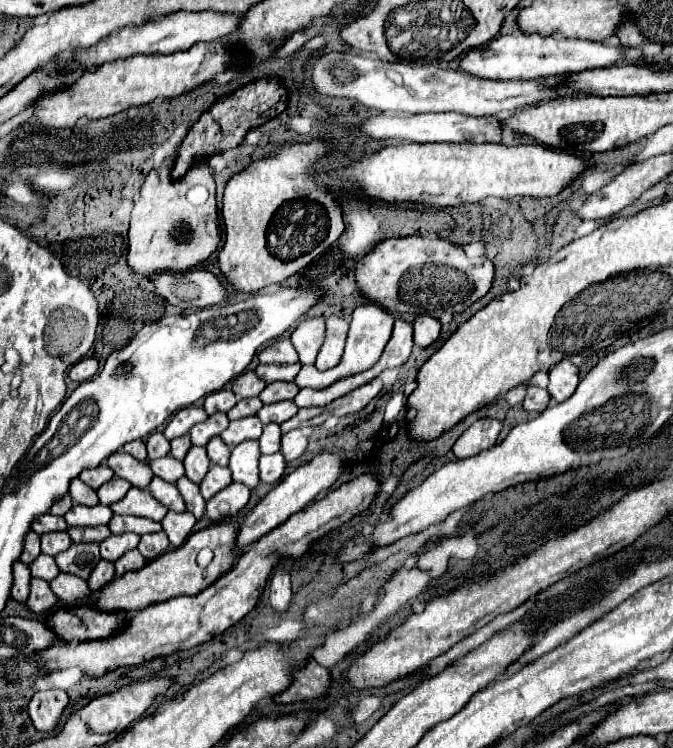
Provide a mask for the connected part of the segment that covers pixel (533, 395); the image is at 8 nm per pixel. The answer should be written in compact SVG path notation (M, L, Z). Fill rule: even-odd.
M529 386L527 388L527 396L523 400L523 408L525 408L525 412L541 414L547 408L549 400L551 400L551 396L549 396L547 390L543 390L539 386Z

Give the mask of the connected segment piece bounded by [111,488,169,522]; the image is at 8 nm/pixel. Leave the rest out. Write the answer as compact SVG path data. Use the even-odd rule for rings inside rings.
M131 488L127 492L127 496L123 500L119 500L119 504L111 506L113 514L123 514L123 516L143 516L143 518L151 518L151 520L163 520L163 516L169 512L163 504L159 504L149 490L141 490L141 488Z

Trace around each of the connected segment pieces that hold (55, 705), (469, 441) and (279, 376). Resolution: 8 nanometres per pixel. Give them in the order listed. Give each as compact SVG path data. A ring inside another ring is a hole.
M43 690L37 692L29 704L29 716L39 732L51 732L69 704L69 698L63 690Z
M491 418L475 420L461 434L461 438L455 442L455 446L453 446L455 458L463 460L463 458L475 456L475 454L479 454L479 452L495 446L499 432L501 432L501 422L499 420L491 420Z
M299 362L297 364L271 364L271 366L259 364L255 372L261 380L265 380L269 384L269 382L277 382L277 380L285 380L285 382L295 380L299 368L301 368Z

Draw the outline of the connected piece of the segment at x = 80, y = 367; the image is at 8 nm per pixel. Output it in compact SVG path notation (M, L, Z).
M85 358L81 362L77 362L71 372L69 372L69 378L75 380L75 382L83 382L83 380L91 380L95 374L97 374L97 360L95 358Z

